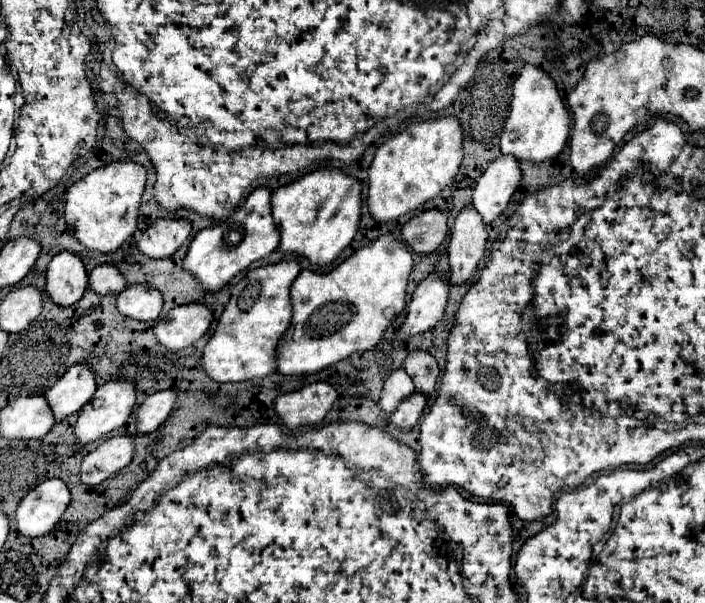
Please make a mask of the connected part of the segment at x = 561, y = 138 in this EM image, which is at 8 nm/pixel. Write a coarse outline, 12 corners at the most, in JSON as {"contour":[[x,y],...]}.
{"contour":[[527,64],[513,84],[501,152],[533,164],[559,156],[569,114]]}

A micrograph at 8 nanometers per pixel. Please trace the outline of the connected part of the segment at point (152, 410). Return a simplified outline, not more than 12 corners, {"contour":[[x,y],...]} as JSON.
{"contour":[[175,392],[151,394],[137,408],[137,434],[155,432],[173,410]]}

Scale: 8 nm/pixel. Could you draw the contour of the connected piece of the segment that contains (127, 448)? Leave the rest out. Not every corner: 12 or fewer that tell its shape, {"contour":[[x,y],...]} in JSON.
{"contour":[[129,436],[103,440],[81,462],[81,482],[97,486],[125,468],[135,446]]}

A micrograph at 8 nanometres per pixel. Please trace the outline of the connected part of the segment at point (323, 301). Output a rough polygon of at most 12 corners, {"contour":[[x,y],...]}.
{"contour":[[393,236],[303,270],[275,350],[283,376],[371,350],[405,308]]}

